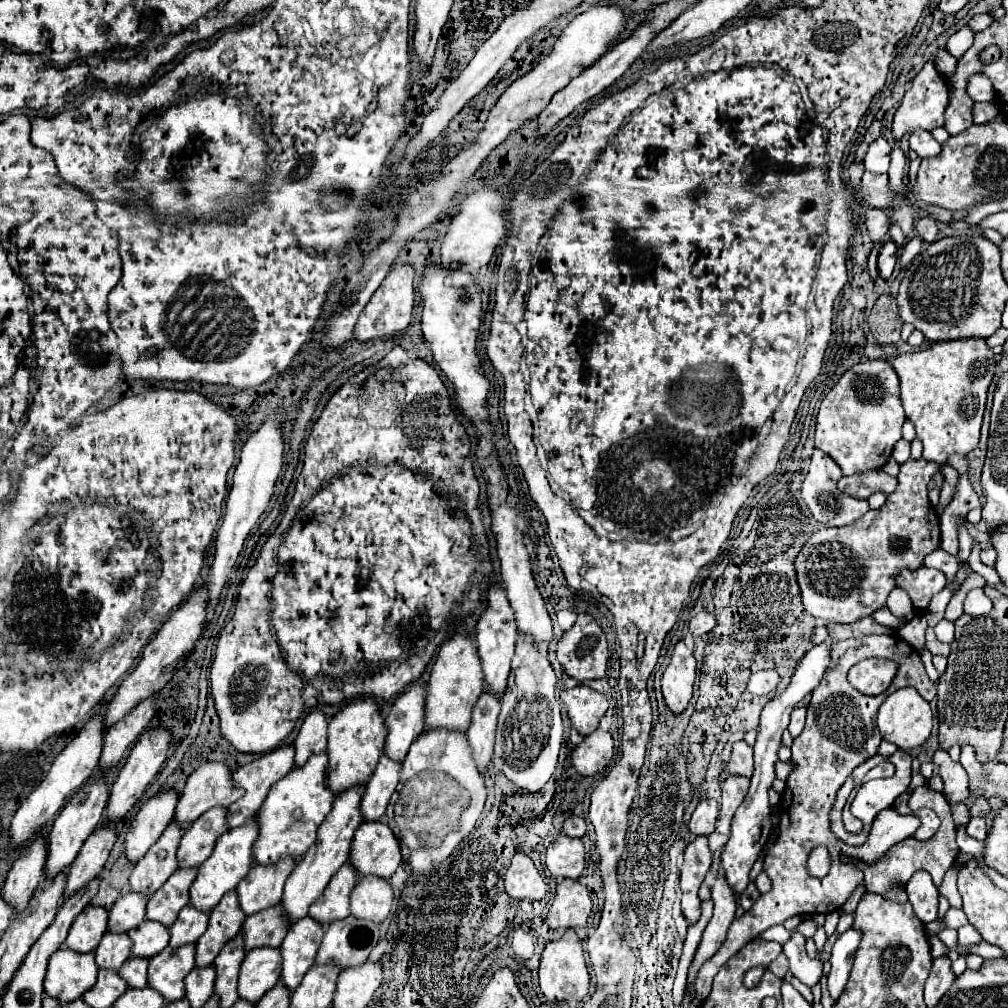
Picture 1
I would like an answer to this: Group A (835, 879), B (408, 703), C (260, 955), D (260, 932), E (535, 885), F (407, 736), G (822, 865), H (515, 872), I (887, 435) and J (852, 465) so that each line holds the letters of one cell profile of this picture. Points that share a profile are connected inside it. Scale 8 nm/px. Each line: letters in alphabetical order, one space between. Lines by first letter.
A
B F
C
D
E H
G
I J

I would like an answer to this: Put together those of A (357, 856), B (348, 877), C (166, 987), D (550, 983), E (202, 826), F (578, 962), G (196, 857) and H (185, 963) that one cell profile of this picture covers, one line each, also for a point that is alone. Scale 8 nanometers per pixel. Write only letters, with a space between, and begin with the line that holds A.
A
B
C H
D F
E G

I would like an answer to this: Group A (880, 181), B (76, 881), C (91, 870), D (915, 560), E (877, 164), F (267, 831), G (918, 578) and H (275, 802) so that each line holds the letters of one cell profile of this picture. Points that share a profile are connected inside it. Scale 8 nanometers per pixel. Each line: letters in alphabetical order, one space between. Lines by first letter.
A
B C
D
E
F H
G

